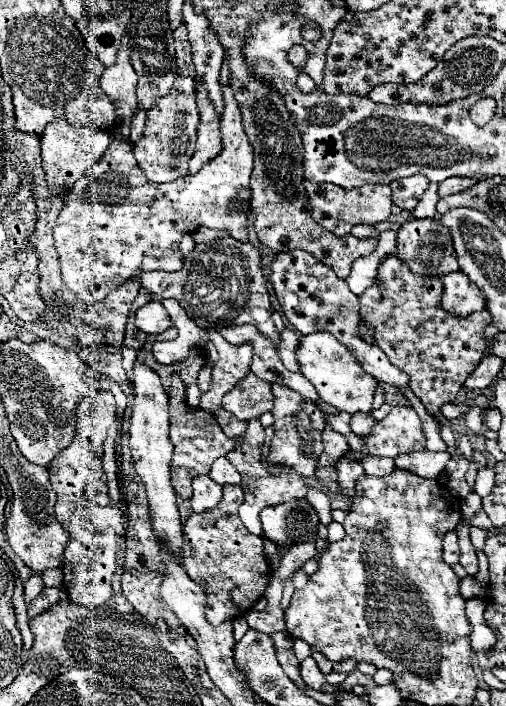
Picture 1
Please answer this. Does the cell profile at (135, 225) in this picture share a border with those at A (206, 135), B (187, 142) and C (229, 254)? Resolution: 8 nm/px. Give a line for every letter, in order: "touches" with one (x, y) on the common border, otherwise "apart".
A: touches (218, 153)
B: touches (145, 172)
C: touches (163, 270)

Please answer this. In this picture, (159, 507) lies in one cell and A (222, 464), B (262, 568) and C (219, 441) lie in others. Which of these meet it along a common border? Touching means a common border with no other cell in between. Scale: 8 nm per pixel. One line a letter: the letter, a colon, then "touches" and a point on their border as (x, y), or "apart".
A: apart
B: touches (182, 540)
C: touches (172, 446)

